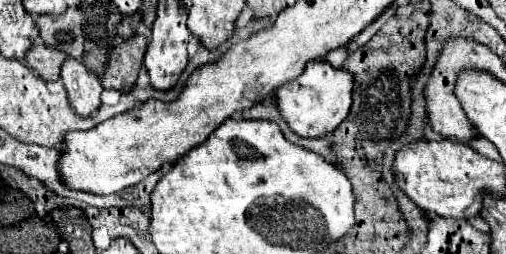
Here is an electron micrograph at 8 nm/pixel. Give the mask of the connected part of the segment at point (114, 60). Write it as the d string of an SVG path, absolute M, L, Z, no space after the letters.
M134 35L132 39L112 49L110 63L106 67L106 73L102 75L104 89L116 89L120 93L128 93L134 89L138 73L142 69L146 45L148 41L144 37Z

